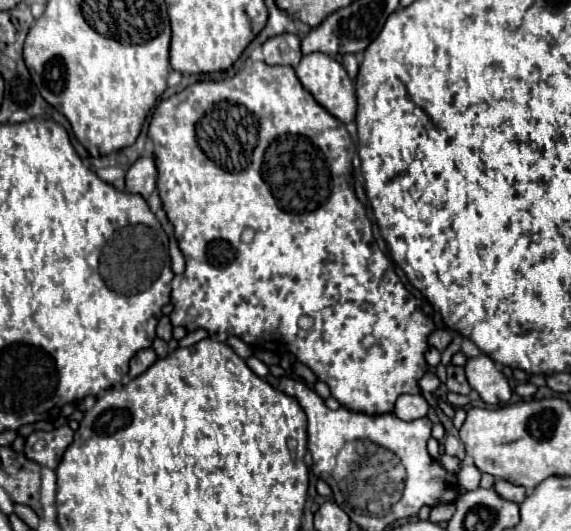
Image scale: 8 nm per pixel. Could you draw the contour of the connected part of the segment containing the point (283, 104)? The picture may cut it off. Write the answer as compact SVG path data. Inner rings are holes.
M248 58L248 60L244 62L244 68L242 68L240 72L236 72L232 78L202 80L202 82L190 84L190 86L184 88L182 92L172 94L170 98L162 100L162 102L156 106L154 116L152 116L152 120L150 120L148 136L150 136L152 142L154 142L154 156L156 156L156 166L158 166L158 190L160 190L160 198L162 198L164 210L166 210L166 214L168 214L168 220L170 220L172 226L174 226L174 234L176 234L178 246L180 246L180 250L182 250L182 254L184 254L184 258L186 258L186 270L184 270L184 274L182 274L182 276L176 276L176 278L172 280L172 304L174 304L174 310L172 310L172 314L170 314L172 326L184 326L188 332L198 330L198 328L204 328L204 330L210 334L210 338L214 338L214 340L218 340L218 342L226 342L230 336L238 336L240 340L244 340L248 346L254 346L254 348L264 348L264 350L270 350L270 352L292 352L302 364L306 364L306 366L318 376L318 380L322 380L322 382L328 384L330 394L332 394L344 408L348 408L348 410L358 410L358 412L362 412L362 414L386 414L386 412L392 412L392 410L394 410L394 402L396 402L396 398L398 398L400 394L420 394L420 392L422 392L420 386L418 386L418 380L428 372L428 362L426 362L424 354L426 354L426 350L428 350L428 336L436 330L434 318L432 318L434 310L432 310L432 306L430 306L426 300L420 300L420 298L412 296L412 292L408 290L408 286L402 282L402 278L400 278L396 266L394 266L394 262L378 248L376 238L374 238L374 234L372 234L372 222L368 220L366 210L364 210L362 202L358 200L358 196L356 196L356 192L354 192L352 158L354 158L354 154L356 154L356 144L354 144L354 140L350 138L346 126L344 126L338 118L334 118L326 108L322 108L322 106L314 100L314 96L302 86L302 82L298 80L298 76L296 76L296 72L294 72L292 66L268 66L264 60L250 60L250 58ZM244 228L254 228L254 232L256 232L256 234L254 234L254 240L252 240L250 244L240 242L240 234L242 234ZM302 316L310 316L310 318L312 318L312 328L304 330L304 328L298 326L298 320L300 320Z

